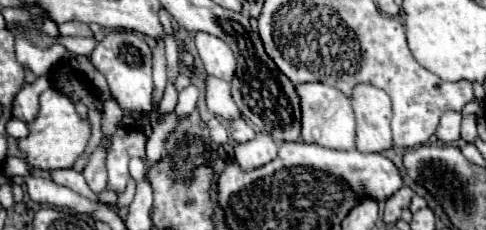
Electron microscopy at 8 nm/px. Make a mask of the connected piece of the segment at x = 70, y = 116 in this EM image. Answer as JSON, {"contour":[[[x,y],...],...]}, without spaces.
{"contour":[[[48,89],[40,95],[38,117],[28,123],[30,135],[18,139],[18,147],[26,153],[26,163],[36,169],[68,169],[74,165],[78,155],[84,151],[90,137],[90,121],[80,119],[74,111],[74,103],[64,97],[58,89]]]}

